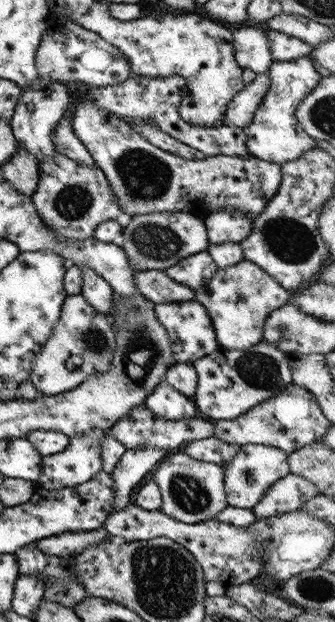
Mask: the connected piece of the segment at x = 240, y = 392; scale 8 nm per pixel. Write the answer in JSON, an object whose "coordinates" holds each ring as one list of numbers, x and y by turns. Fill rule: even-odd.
{"coordinates":[[259,341,238,351,219,346,213,352,194,360,191,365,195,369,197,382,191,399,199,415,213,421,232,420,253,405,291,385,287,354,268,342]]}

